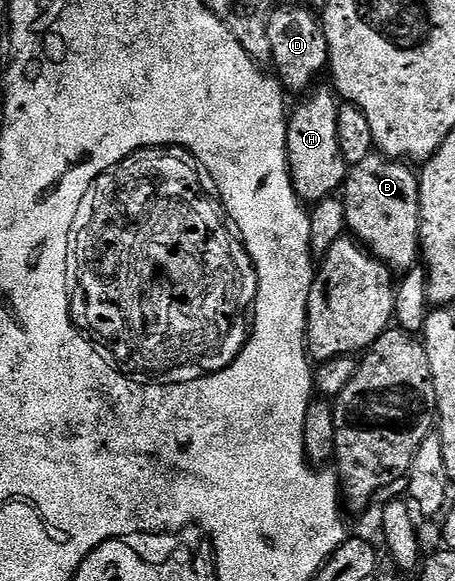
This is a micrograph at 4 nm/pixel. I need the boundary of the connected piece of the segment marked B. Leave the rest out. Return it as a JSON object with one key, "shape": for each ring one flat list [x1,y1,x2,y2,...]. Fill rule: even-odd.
{"shape":[[372,154,348,171,341,189,347,232,380,264,402,274,420,263,419,177,410,163]]}

